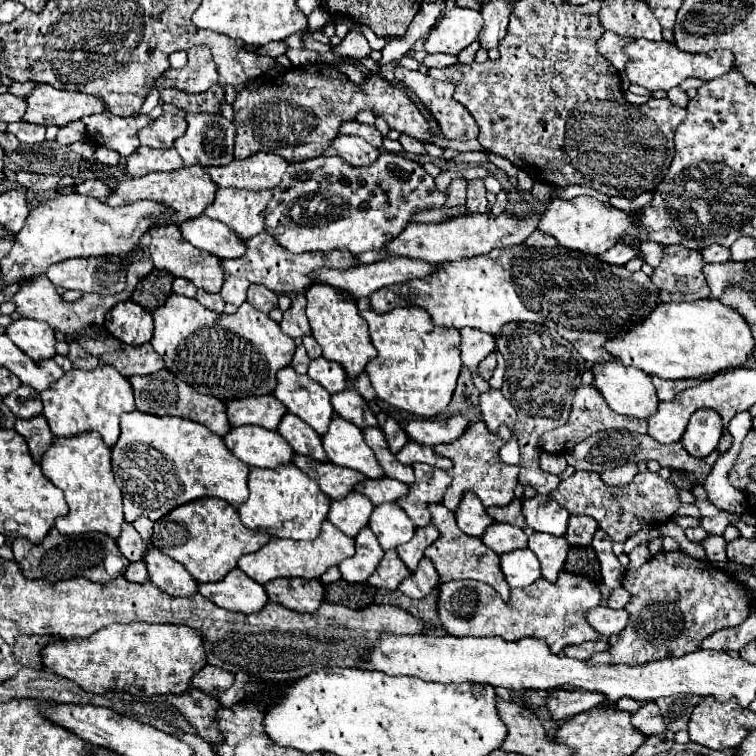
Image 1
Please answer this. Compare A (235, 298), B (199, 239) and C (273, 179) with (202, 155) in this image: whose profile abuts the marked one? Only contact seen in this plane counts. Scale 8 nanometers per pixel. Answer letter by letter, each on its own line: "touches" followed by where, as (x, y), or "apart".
A: apart
B: apart
C: touches (220, 165)

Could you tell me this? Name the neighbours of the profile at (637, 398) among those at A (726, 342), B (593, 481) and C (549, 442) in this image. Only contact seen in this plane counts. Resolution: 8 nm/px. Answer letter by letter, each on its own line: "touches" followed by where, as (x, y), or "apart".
A: touches (633, 366)
B: apart
C: touches (614, 410)

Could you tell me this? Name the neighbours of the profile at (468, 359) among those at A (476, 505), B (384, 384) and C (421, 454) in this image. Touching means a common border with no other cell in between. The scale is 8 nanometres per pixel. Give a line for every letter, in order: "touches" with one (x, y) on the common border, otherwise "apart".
A: apart
B: touches (459, 349)
C: apart

